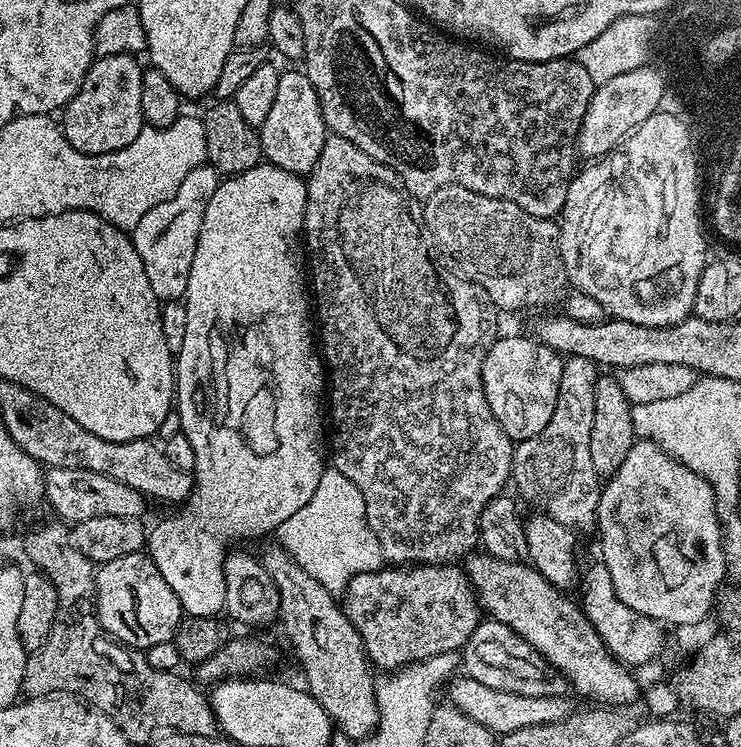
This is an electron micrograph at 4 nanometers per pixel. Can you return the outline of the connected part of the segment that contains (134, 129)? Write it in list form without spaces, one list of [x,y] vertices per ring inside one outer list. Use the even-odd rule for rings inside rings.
[[[126,53],[93,59],[75,98],[62,112],[64,115],[64,120],[62,119],[64,136],[79,152],[101,156],[102,154],[110,154],[114,150],[122,150],[126,146],[130,146],[130,142],[134,142],[141,130],[146,127],[142,114],[142,78],[145,69],[140,68],[138,60],[135,55]]]

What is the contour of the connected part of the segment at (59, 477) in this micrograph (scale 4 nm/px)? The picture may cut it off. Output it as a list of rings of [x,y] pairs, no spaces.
[[[51,468],[45,473],[45,501],[48,500],[53,510],[63,521],[77,524],[86,518],[117,516],[126,518],[143,517],[146,497],[138,490],[110,478],[106,474],[98,474],[88,469]]]

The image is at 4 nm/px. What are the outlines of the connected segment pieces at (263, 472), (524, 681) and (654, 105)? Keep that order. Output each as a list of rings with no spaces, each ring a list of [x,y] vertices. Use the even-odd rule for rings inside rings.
[[[261,162],[255,168],[239,172],[237,176],[229,176],[221,179],[220,185],[214,190],[214,194],[210,198],[209,205],[204,208],[204,217],[202,218],[202,226],[200,227],[200,237],[198,238],[198,250],[194,254],[194,266],[190,268],[190,282],[188,283],[188,291],[186,293],[186,334],[184,340],[178,346],[178,355],[175,357],[174,363],[176,366],[176,399],[174,401],[174,412],[178,417],[180,415],[179,431],[186,434],[186,438],[190,438],[190,446],[194,446],[194,487],[188,495],[188,499],[184,501],[182,507],[173,516],[168,516],[165,520],[157,522],[146,536],[146,551],[152,557],[154,566],[158,566],[159,572],[162,573],[162,578],[166,578],[166,582],[170,585],[170,590],[174,590],[174,594],[178,594],[178,602],[184,607],[185,613],[189,616],[214,616],[219,617],[224,612],[224,603],[226,602],[226,578],[224,577],[224,558],[230,551],[230,546],[235,540],[248,540],[251,536],[264,536],[267,532],[275,533],[282,526],[282,522],[286,522],[286,518],[290,518],[290,514],[298,514],[298,510],[302,510],[302,506],[306,506],[306,502],[310,502],[310,498],[314,498],[314,490],[318,490],[318,482],[322,478],[322,474],[326,471],[326,412],[320,409],[320,403],[325,403],[326,400],[326,365],[322,359],[321,353],[318,351],[317,341],[314,339],[314,316],[310,311],[310,300],[306,295],[306,276],[300,273],[300,264],[296,261],[296,256],[292,251],[296,248],[296,232],[298,233],[304,226],[304,211],[308,208],[308,185],[297,173],[287,172],[281,168],[276,168],[273,164]]]
[[[493,620],[481,621],[474,629],[462,649],[462,666],[468,676],[496,690],[506,690],[523,696],[548,694],[542,687],[544,676],[540,670],[544,667],[543,657],[528,644],[522,643],[505,624]]]
[[[642,69],[627,70],[626,73],[601,83],[590,98],[586,118],[576,136],[576,146],[585,161],[592,162],[612,151],[628,133],[634,131],[646,118],[650,118],[666,100],[666,76],[658,69],[645,74]]]

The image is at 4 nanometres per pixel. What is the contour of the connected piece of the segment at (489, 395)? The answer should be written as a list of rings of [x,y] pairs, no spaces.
[[[501,335],[490,346],[482,366],[486,402],[490,402],[494,418],[498,418],[502,430],[514,442],[529,440],[546,430],[558,402],[558,382],[562,382],[565,361],[561,353],[528,336]]]

